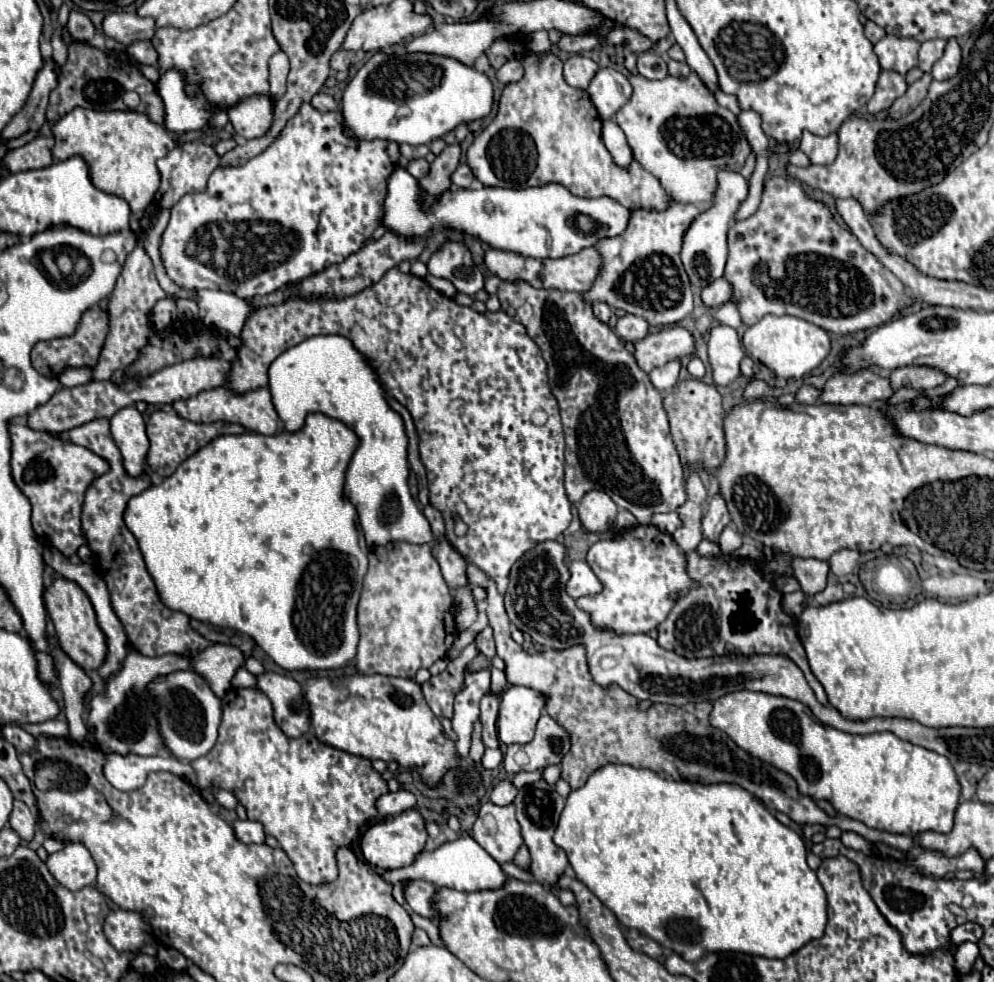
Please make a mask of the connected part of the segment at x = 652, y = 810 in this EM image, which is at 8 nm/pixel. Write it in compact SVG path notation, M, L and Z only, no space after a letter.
M605 764L597 768L587 782L571 790L567 796L565 808L557 822L557 830L553 842L567 852L569 864L575 870L575 876L601 898L601 902L615 914L617 922L625 928L635 928L641 934L653 938L663 948L673 950L687 962L697 962L709 952L743 952L765 958L785 958L805 946L811 938L821 938L827 924L827 900L825 890L817 880L817 874L807 866L805 844L803 840L787 826L783 826L753 794L741 790L741 786L733 786L727 782L719 784L701 784L691 780L667 780L657 776L653 770L623 766L623 764Z

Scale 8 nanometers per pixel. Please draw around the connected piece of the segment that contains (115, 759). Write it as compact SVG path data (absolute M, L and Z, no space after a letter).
M105 754L105 766L103 774L109 780L109 784L121 792L137 790L145 784L145 778L149 772L173 772L177 776L183 776L191 784L197 782L193 768L187 762L179 762L171 756L153 756L153 758L141 758L137 754Z

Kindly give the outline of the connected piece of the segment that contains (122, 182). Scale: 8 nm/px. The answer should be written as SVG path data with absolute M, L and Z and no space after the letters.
M73 108L53 124L51 132L55 140L51 154L55 160L81 156L89 166L93 186L125 198L133 212L141 212L153 202L161 182L155 162L175 148L175 140L161 124L153 124L145 114L133 110L97 112Z

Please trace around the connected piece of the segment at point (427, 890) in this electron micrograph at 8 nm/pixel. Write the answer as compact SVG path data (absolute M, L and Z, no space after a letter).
M407 880L405 884L405 900L409 908L425 918L437 918L437 912L433 910L433 896L435 896L435 886L425 880Z

